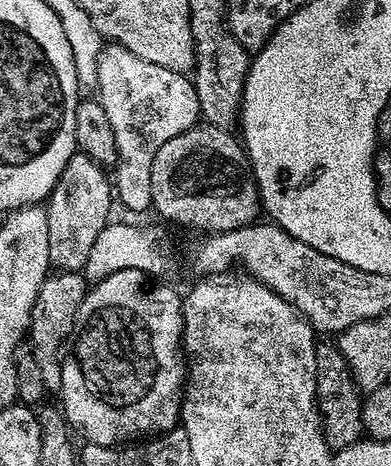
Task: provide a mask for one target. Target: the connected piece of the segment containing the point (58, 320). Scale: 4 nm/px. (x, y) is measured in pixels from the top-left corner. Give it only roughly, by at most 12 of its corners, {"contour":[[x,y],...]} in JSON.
{"contour":[[54,271],[39,286],[27,343],[46,390],[61,387],[87,281]]}

